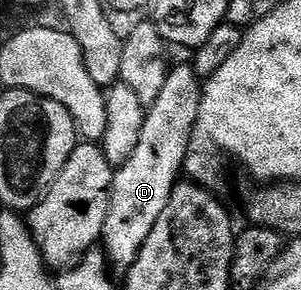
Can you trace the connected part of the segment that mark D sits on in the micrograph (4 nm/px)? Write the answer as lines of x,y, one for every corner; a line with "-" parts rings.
188,63
178,68
177,65
170,67
167,83
163,85
159,98
146,111
139,146
135,146
131,158
127,158
127,162
113,173
107,222
103,222
100,243
114,273
124,274
135,266
135,258
139,250
143,250
147,234
151,234
155,222
159,222
159,214
163,214
167,198
171,198
171,190
182,179
191,134
199,118
202,87
202,77

